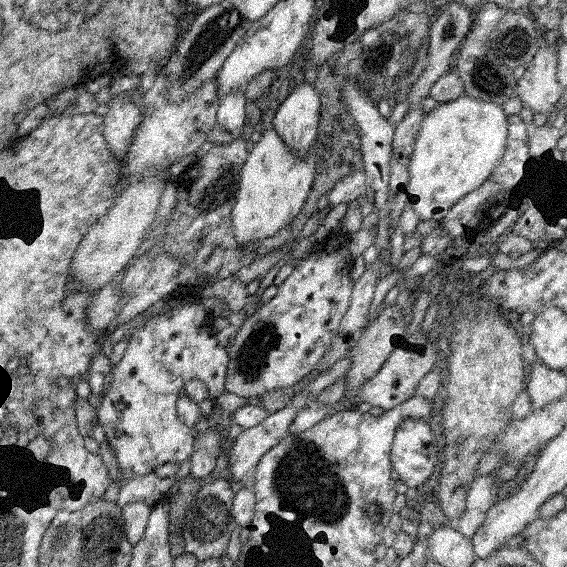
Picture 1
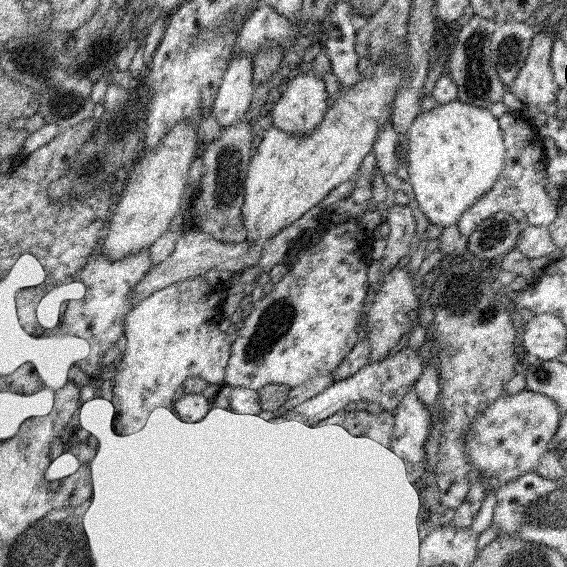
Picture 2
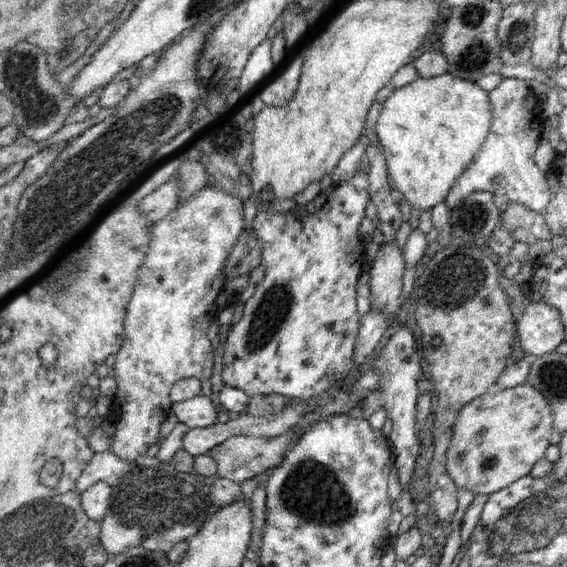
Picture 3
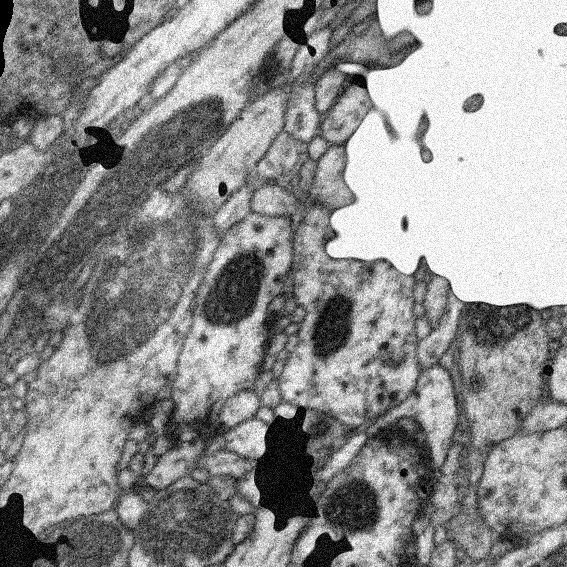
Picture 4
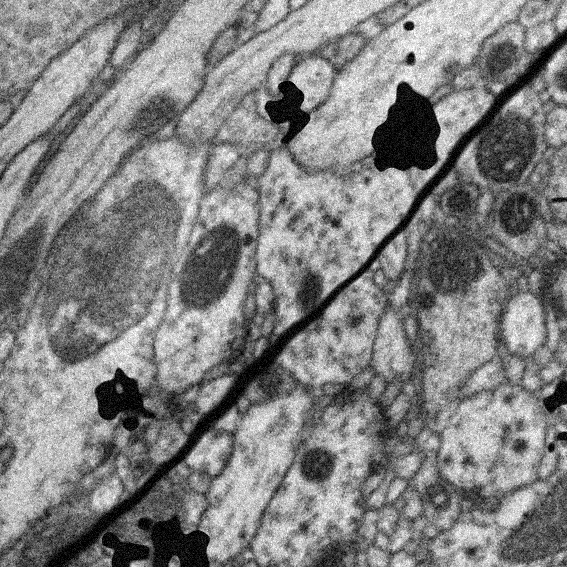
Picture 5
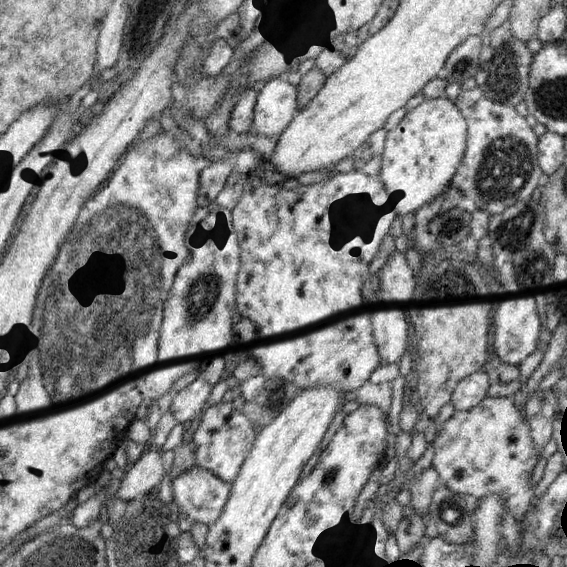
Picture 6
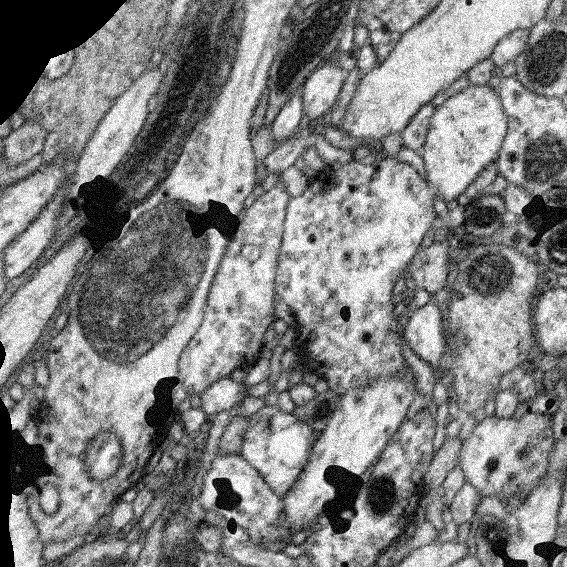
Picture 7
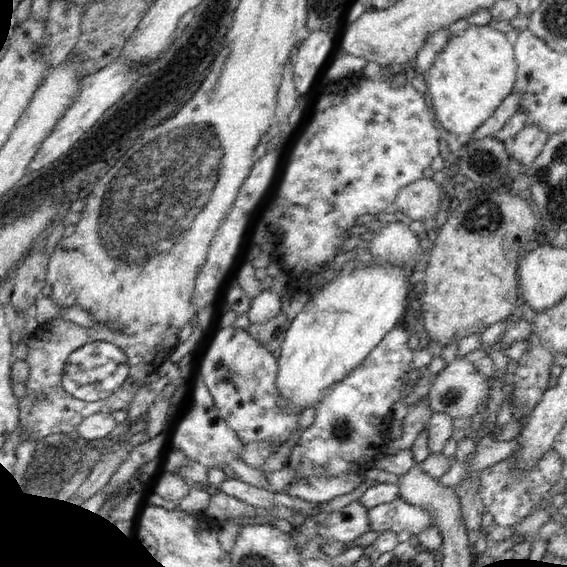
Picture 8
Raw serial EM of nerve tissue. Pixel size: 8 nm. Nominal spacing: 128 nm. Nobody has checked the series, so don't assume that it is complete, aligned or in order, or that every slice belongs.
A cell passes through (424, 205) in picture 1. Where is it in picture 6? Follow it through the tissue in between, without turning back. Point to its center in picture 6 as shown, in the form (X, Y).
(422, 152)

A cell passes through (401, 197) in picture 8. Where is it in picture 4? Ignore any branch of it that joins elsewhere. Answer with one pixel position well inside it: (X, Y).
(435, 299)

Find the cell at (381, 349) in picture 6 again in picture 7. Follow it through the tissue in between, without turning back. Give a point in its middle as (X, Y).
(424, 332)

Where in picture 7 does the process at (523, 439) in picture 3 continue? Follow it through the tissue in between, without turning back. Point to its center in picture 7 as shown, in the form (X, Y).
(498, 457)

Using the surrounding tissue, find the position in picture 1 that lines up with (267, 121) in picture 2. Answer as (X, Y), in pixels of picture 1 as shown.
(268, 116)

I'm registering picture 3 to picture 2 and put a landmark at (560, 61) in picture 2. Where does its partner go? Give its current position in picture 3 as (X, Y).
(566, 42)

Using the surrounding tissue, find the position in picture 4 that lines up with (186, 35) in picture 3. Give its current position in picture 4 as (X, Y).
(227, 42)

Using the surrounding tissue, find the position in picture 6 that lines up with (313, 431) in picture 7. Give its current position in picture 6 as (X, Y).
(262, 419)

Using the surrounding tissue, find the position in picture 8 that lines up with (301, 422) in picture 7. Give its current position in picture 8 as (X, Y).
(258, 347)

